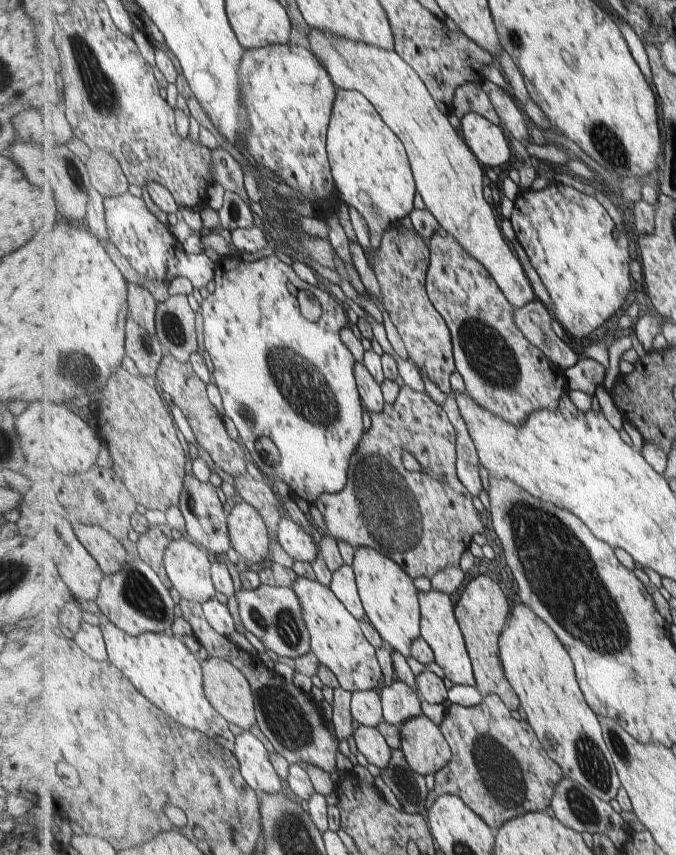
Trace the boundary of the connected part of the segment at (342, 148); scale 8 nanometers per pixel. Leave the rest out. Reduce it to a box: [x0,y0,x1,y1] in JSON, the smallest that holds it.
[328,89,418,248]

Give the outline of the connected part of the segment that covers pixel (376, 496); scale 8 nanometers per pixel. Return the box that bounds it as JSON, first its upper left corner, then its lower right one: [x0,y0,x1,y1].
[315,385,487,580]

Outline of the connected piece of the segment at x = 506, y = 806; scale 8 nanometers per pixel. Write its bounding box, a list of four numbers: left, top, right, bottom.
[429,694,566,830]

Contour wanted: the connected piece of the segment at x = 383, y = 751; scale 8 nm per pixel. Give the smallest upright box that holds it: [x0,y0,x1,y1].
[354,725,393,770]

